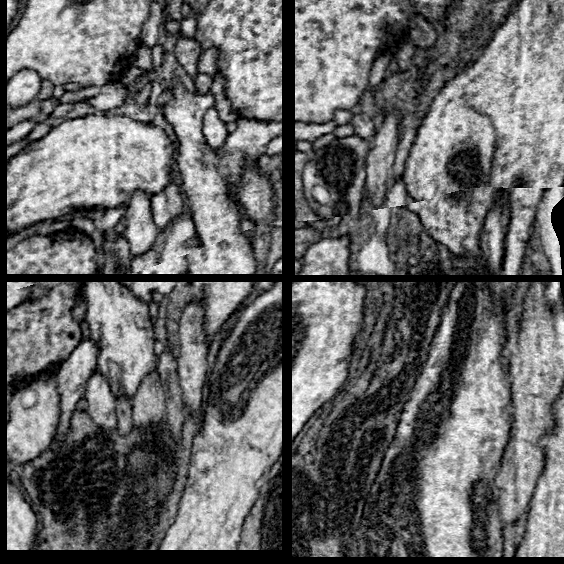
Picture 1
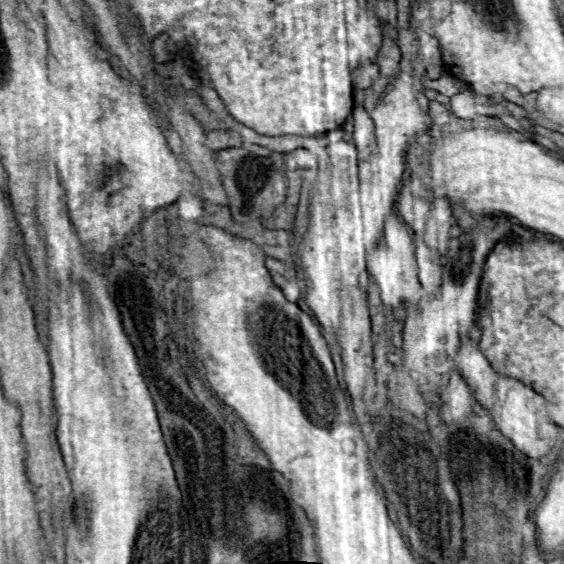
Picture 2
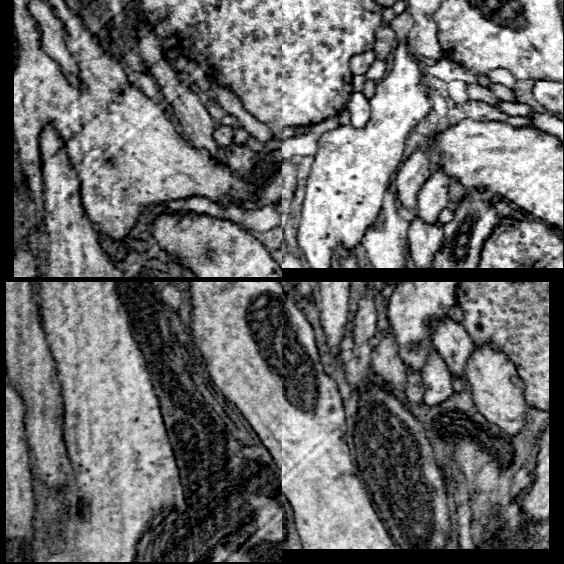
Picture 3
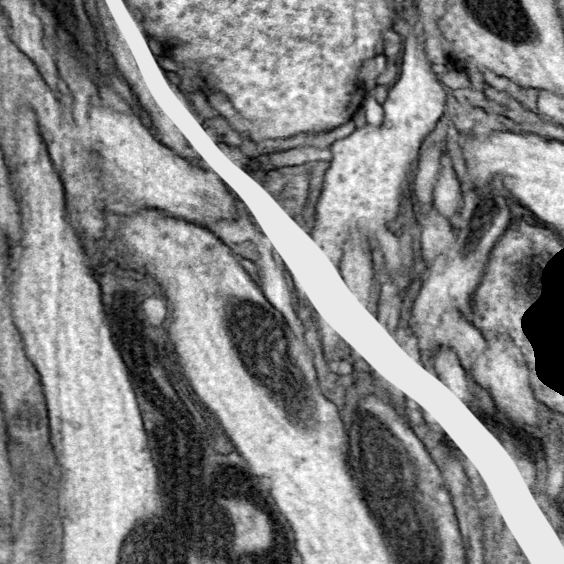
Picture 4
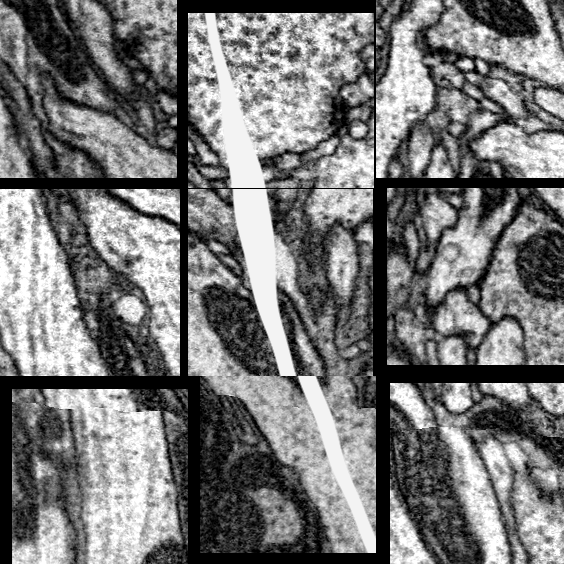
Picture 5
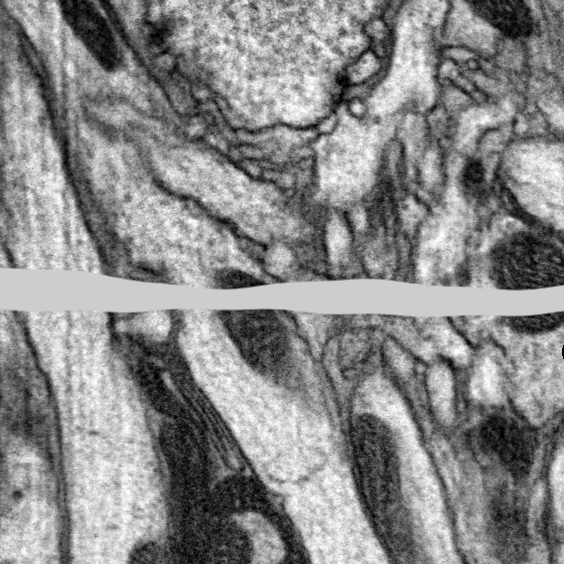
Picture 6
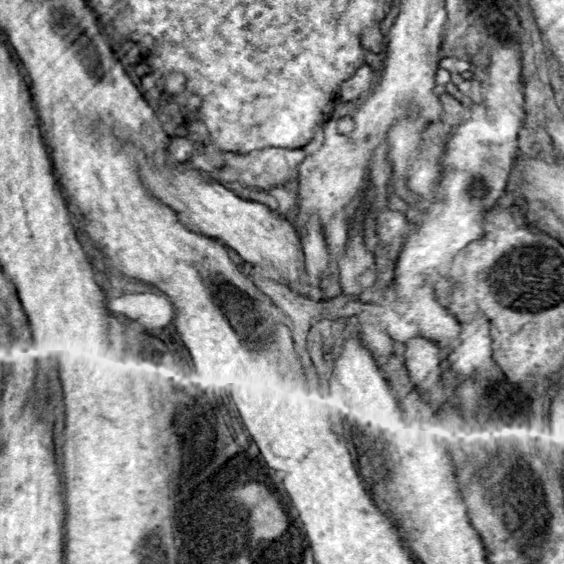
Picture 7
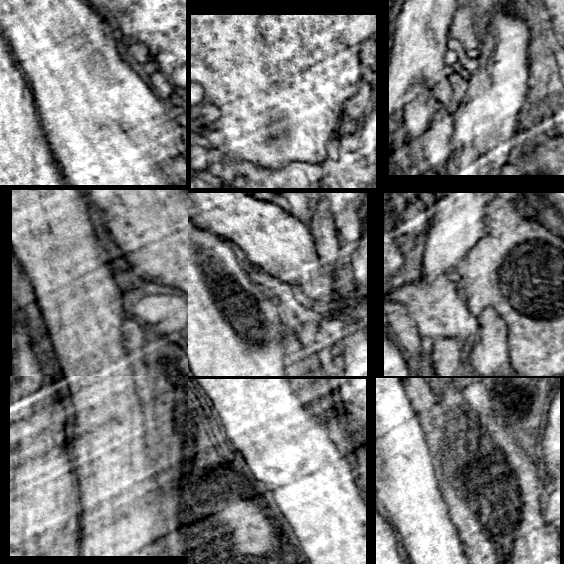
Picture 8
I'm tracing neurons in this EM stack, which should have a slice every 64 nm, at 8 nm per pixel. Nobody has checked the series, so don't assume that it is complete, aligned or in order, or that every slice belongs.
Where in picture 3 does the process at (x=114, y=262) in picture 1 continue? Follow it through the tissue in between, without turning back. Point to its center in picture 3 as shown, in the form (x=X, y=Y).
(x=425, y=295)

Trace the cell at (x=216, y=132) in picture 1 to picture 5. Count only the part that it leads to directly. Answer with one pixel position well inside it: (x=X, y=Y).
(x=358, y=128)

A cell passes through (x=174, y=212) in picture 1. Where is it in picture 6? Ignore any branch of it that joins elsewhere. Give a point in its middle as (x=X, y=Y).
(x=413, y=134)

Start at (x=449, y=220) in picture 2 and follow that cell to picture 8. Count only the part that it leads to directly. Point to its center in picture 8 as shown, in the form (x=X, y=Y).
(x=436, y=145)

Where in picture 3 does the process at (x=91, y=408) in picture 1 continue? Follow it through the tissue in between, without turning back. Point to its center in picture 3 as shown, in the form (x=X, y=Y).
(x=439, y=382)

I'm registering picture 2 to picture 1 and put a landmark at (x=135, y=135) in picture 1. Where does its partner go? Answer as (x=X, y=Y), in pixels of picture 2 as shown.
(x=446, y=145)

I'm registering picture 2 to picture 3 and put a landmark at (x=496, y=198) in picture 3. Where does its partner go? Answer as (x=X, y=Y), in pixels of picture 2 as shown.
(x=498, y=212)

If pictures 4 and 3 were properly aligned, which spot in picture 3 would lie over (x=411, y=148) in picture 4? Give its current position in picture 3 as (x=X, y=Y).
(x=395, y=143)

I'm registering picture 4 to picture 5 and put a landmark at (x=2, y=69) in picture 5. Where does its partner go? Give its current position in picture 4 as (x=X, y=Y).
(x=29, y=69)

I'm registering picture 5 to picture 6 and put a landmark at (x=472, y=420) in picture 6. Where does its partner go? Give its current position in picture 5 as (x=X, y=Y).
(x=485, y=402)

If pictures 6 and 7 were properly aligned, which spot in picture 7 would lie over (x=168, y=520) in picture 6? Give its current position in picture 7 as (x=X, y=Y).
(x=175, y=500)

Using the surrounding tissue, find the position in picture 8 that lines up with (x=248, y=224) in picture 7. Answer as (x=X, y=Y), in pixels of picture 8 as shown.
(x=260, y=224)

